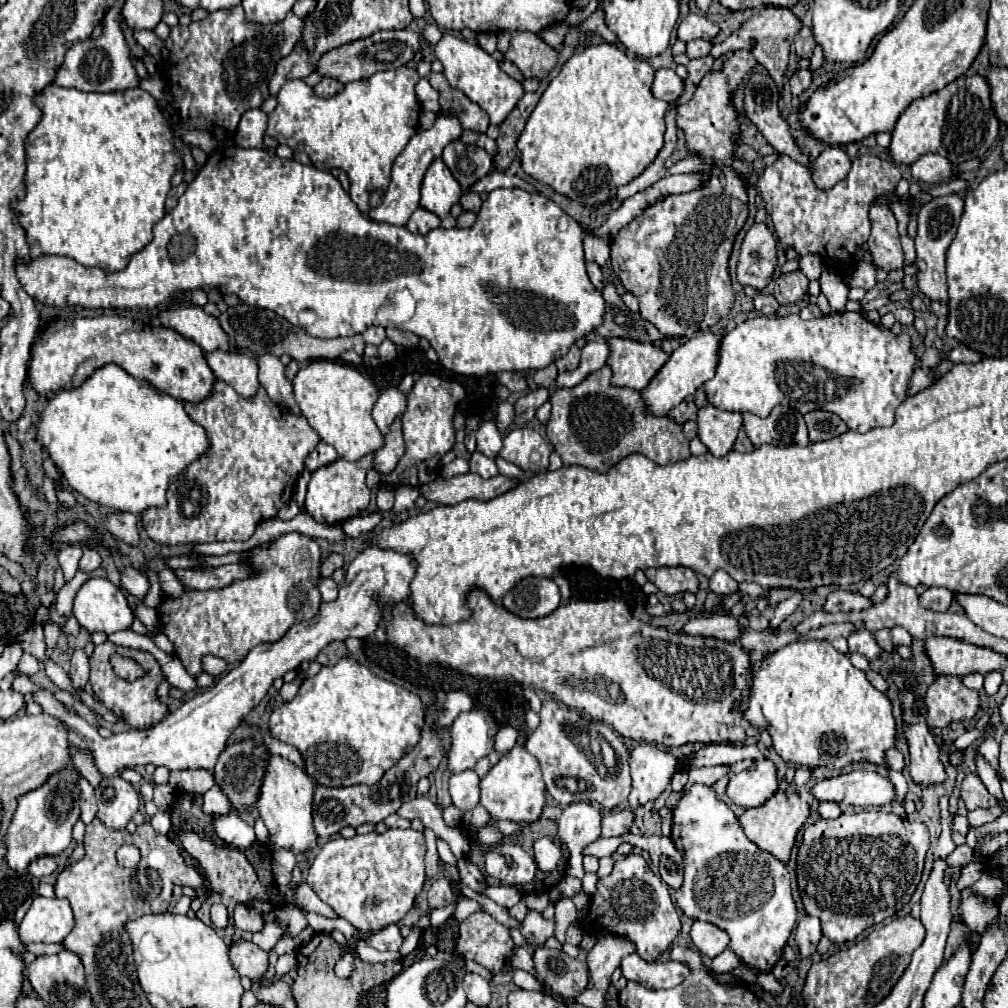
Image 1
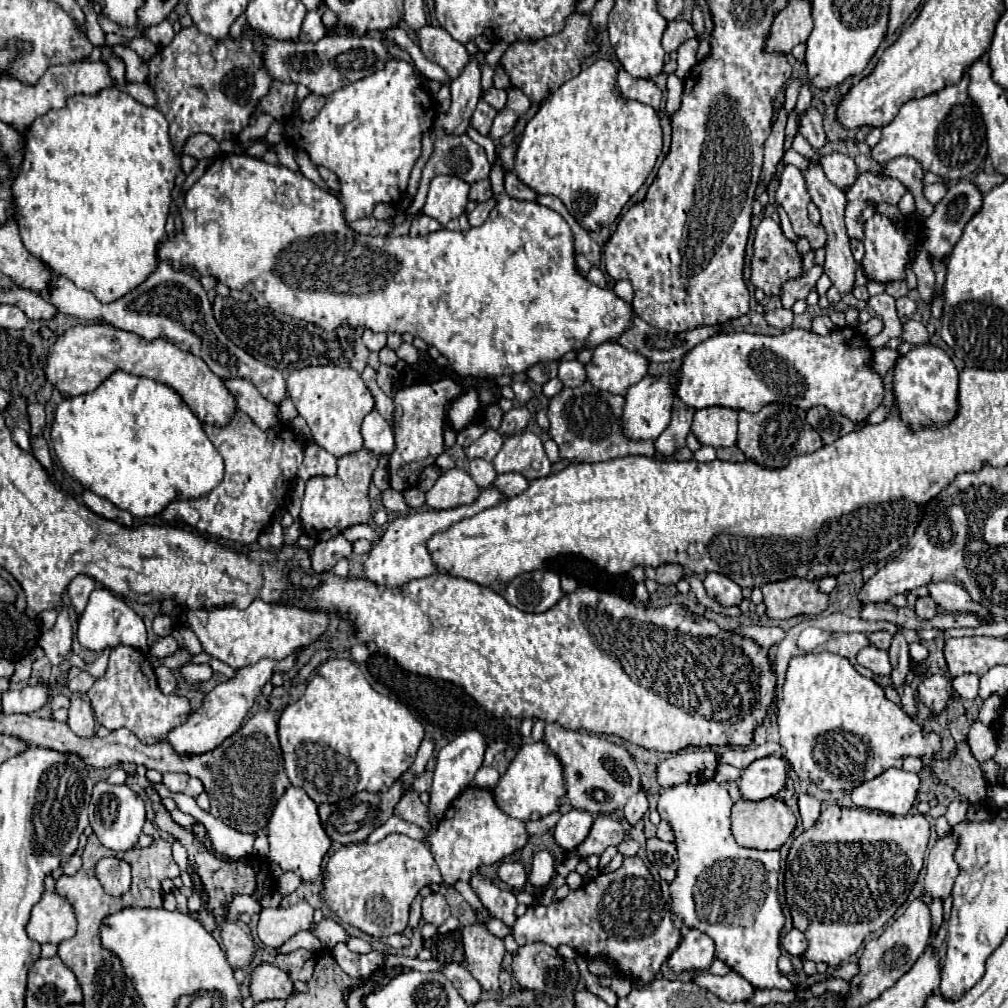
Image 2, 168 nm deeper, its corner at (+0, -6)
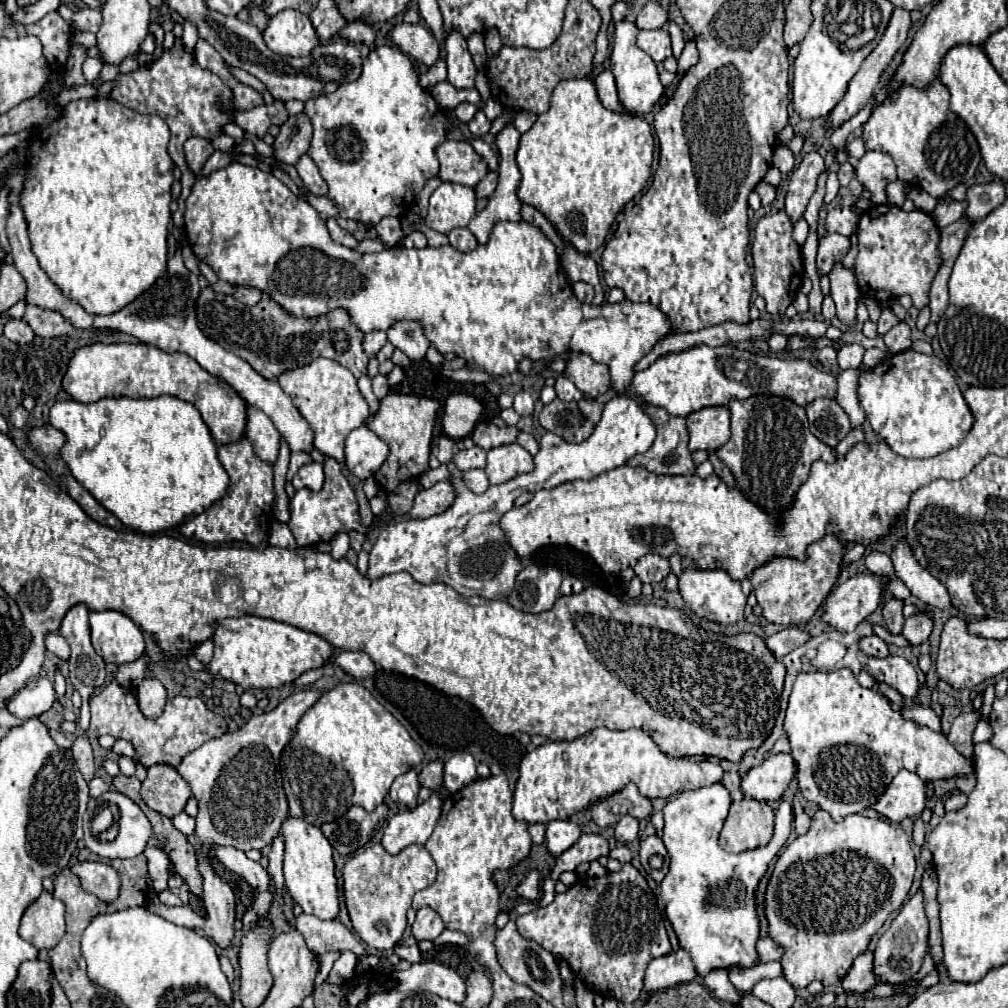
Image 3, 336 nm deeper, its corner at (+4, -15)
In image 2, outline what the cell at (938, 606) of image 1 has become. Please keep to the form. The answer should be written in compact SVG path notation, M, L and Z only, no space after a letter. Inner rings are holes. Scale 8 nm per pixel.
M925 596L925 598L919 598L917 604L915 604L915 614L921 618L921 620L929 620L937 614L937 604L931 596Z

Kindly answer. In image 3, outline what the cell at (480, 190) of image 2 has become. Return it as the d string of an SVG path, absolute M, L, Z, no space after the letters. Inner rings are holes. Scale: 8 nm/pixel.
M489 171L487 177L485 177L477 187L475 187L477 197L479 197L479 199L483 199L483 197L491 197L493 191L495 191L495 187L497 187L497 179L499 179L497 171Z

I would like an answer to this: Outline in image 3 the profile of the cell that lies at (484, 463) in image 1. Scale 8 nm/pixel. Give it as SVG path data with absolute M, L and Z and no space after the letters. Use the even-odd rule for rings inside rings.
M469 469L469 471L465 471L463 473L463 481L473 493L485 493L487 487L489 487L489 481L487 481L487 475L485 475L483 469Z

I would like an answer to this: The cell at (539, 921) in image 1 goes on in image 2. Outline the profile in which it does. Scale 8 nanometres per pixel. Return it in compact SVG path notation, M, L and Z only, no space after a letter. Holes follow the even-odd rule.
M639 856L625 858L619 870L599 874L579 890L569 892L565 900L553 902L549 908L543 904L529 906L513 924L513 936L519 946L545 942L551 948L557 948L567 944L587 960L605 956L615 962L621 974L641 984L651 982L659 974L663 962L681 940L681 932L673 926L659 884Z

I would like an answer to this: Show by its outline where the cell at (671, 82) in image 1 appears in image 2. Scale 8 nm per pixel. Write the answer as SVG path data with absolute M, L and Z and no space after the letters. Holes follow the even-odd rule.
M619 66L617 86L619 86L619 90L621 90L621 94L623 94L625 98L639 100L639 102L649 104L649 106L653 106L655 110L659 110L661 98L663 98L663 90L661 90L653 80L631 78L631 74L627 74L627 72Z

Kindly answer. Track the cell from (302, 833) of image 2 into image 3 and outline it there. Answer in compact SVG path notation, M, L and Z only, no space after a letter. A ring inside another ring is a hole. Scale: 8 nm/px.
M287 817L281 835L285 837L285 885L295 903L303 907L305 913L315 915L319 919L337 919L339 915L339 895L337 895L337 877L335 877L335 863L333 863L333 847L325 839L319 827L309 825L305 819Z

